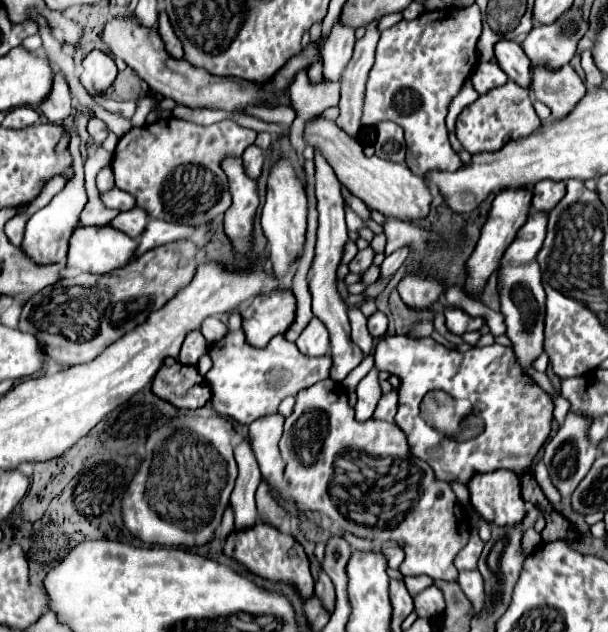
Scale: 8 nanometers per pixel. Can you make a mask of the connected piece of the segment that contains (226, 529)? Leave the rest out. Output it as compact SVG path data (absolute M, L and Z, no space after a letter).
M230 504L226 507L222 517L222 539L226 538L234 530L234 512Z

